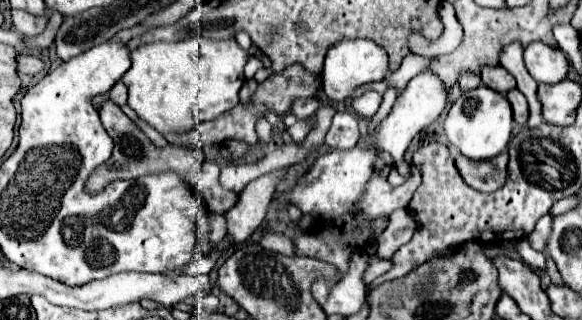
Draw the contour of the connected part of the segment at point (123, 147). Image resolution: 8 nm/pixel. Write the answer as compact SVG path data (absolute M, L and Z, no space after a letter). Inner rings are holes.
M109 99L101 105L99 109L101 113L101 123L105 127L105 131L113 137L115 141L115 149L113 149L113 157L105 163L105 169L97 169L93 171L93 175L89 175L89 181L85 183L85 191L87 193L101 193L101 189L105 189L105 185L109 185L109 181L115 179L135 179L141 175L149 175L149 173L165 173L165 171L177 171L181 177L185 177L185 181L189 185L193 185L193 179L197 175L197 171L201 169L203 153L199 149L189 149L189 145L185 147L155 147L145 133L141 133L139 127L133 125L133 121Z

